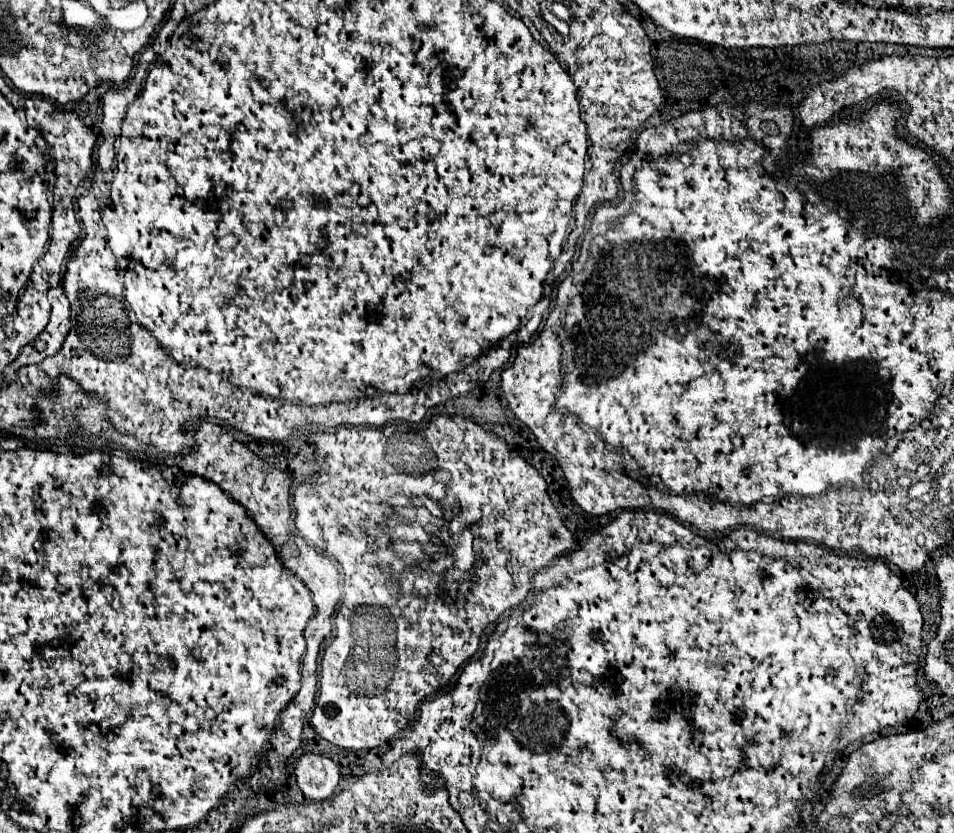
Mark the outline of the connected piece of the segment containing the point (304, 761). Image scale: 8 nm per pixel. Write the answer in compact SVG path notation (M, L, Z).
M305 753L299 757L295 777L303 795L313 801L329 799L343 779L339 763L315 753Z

